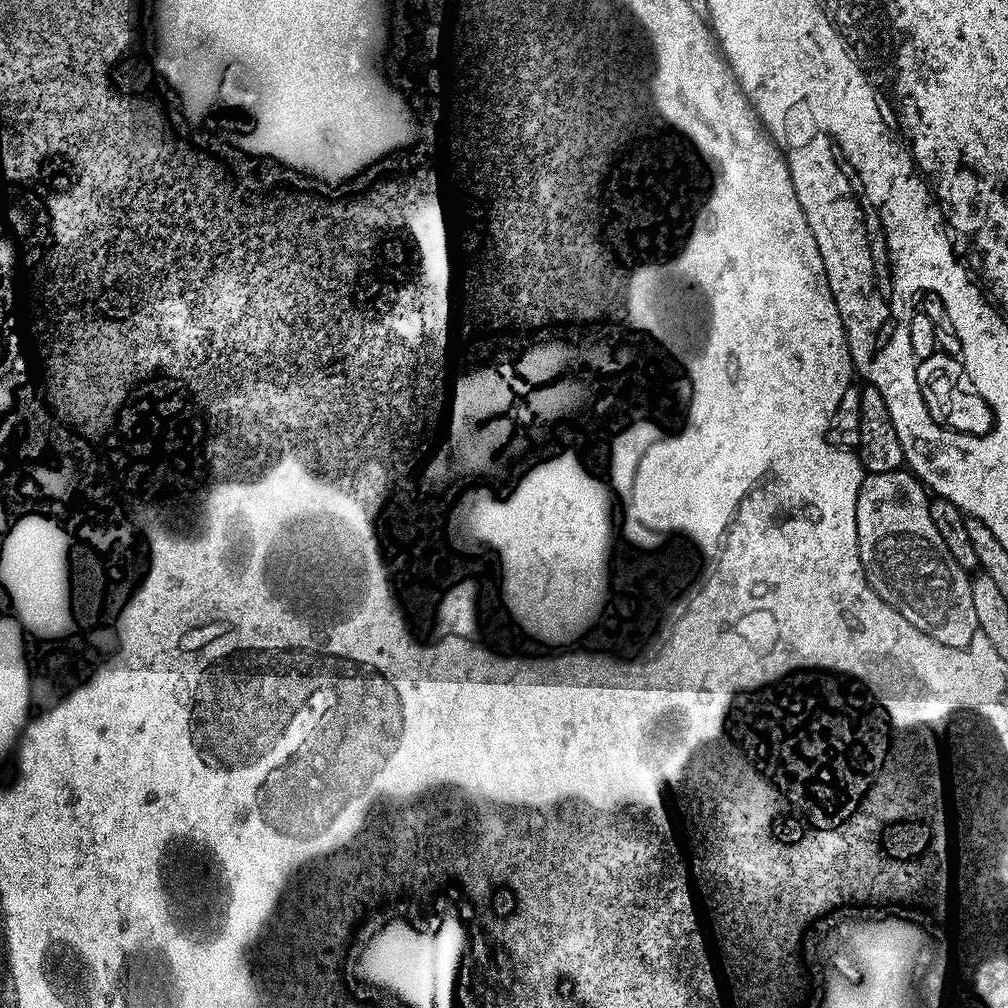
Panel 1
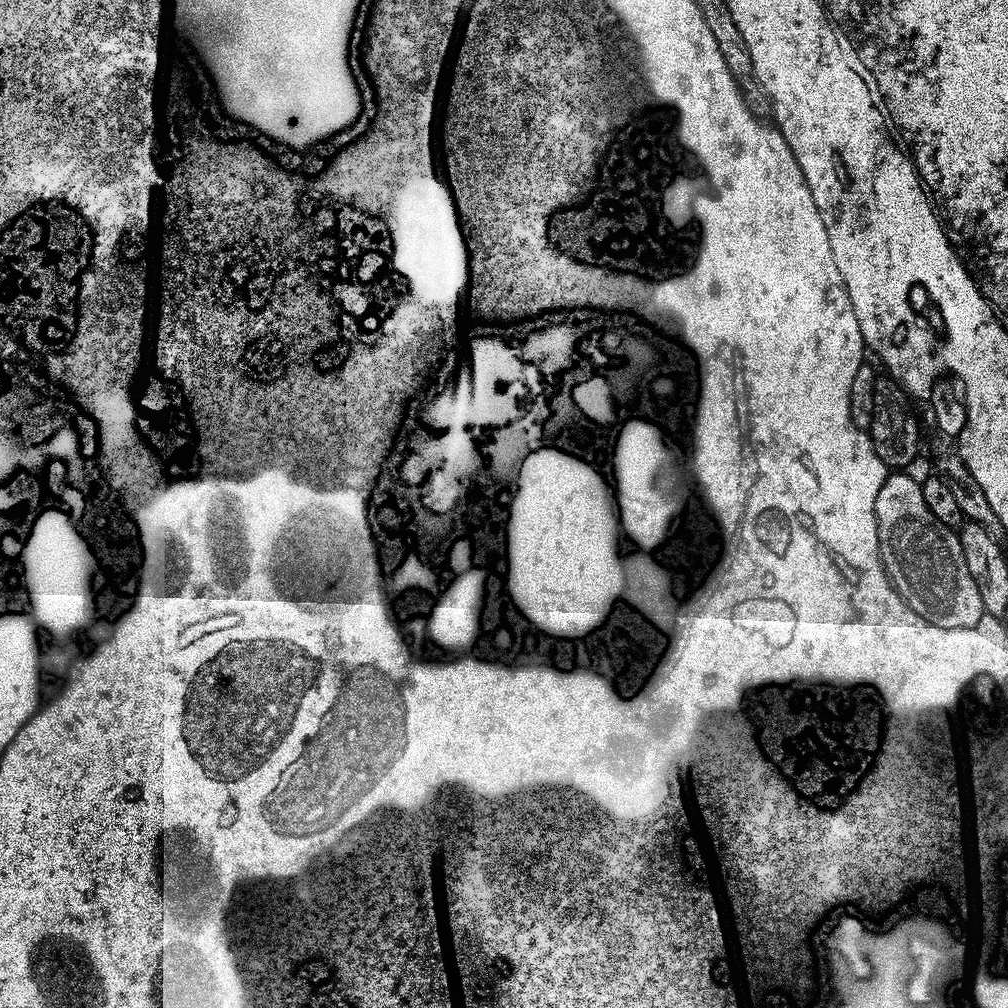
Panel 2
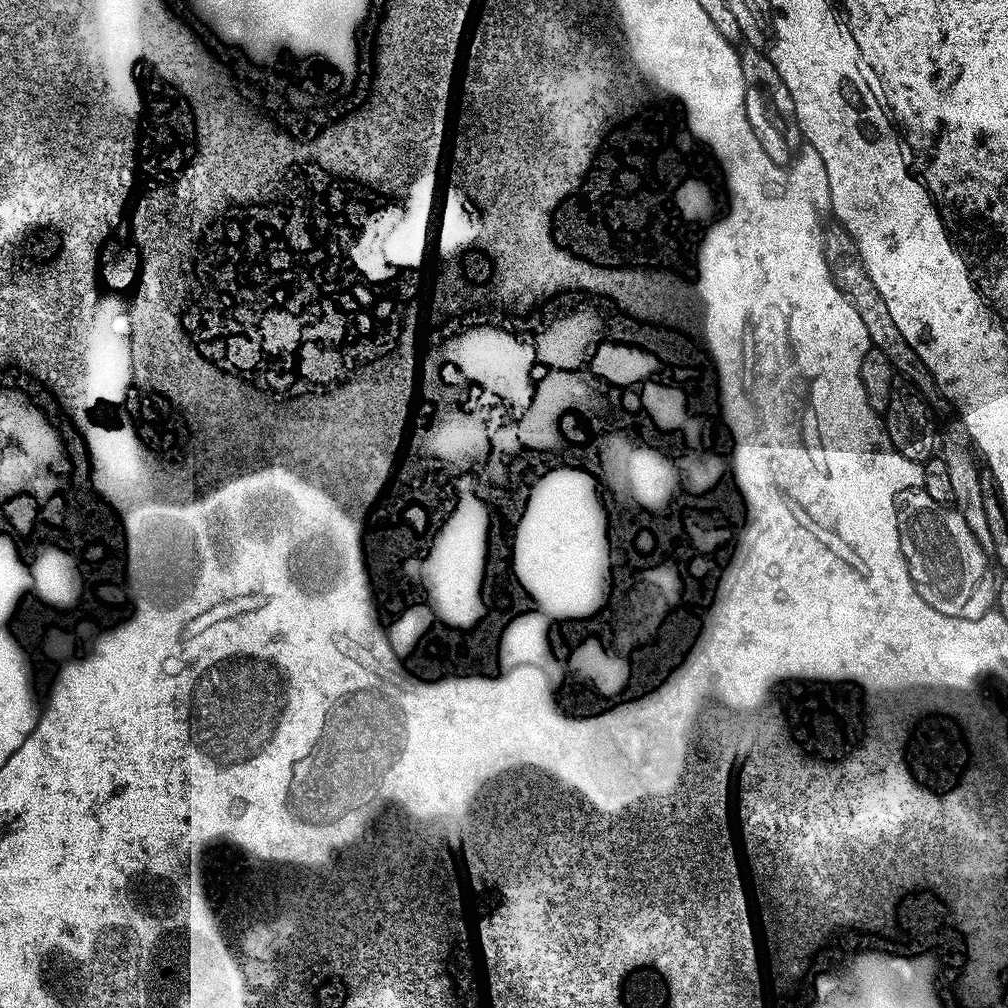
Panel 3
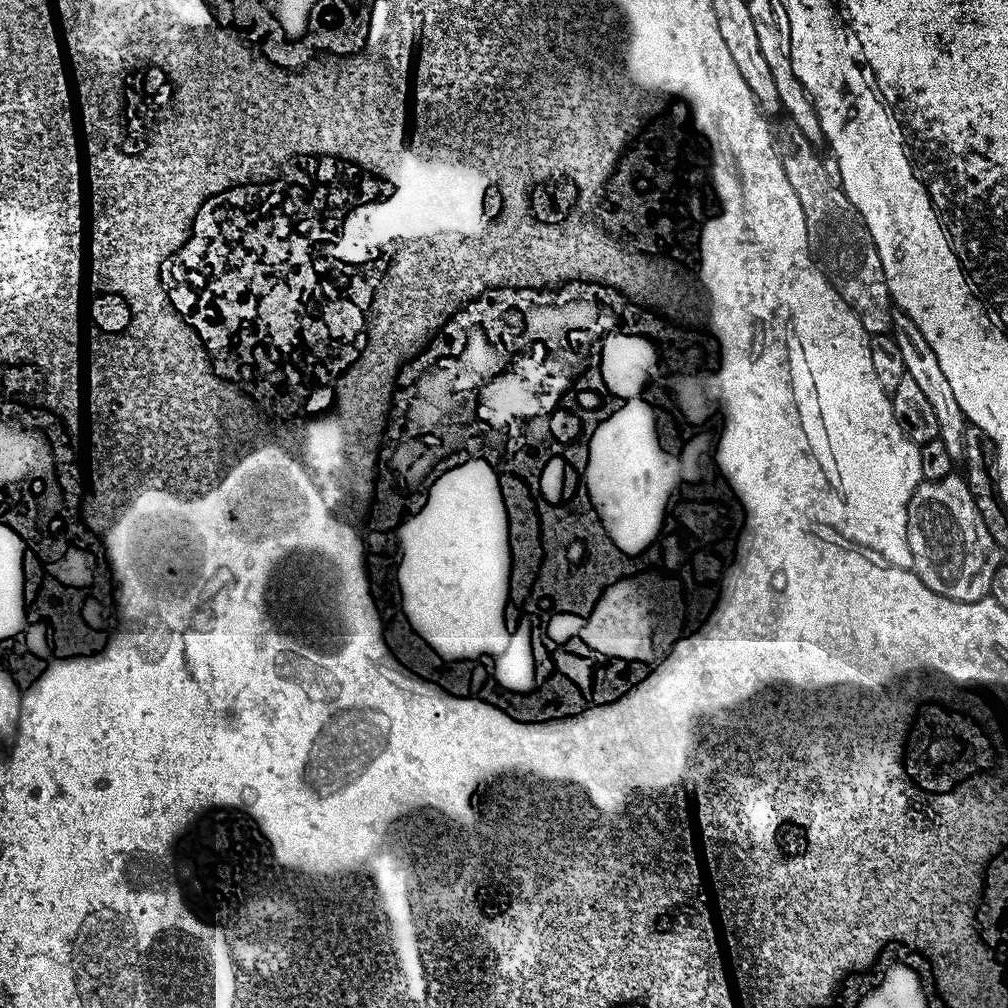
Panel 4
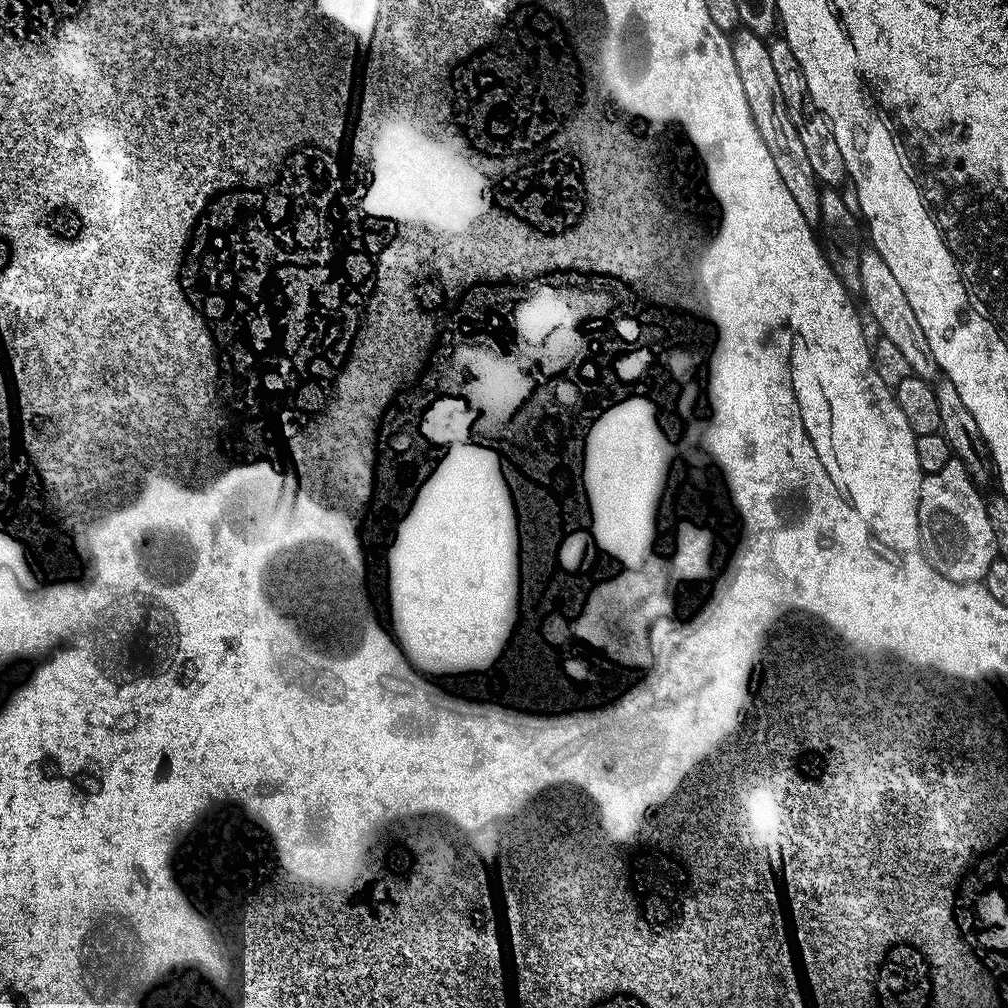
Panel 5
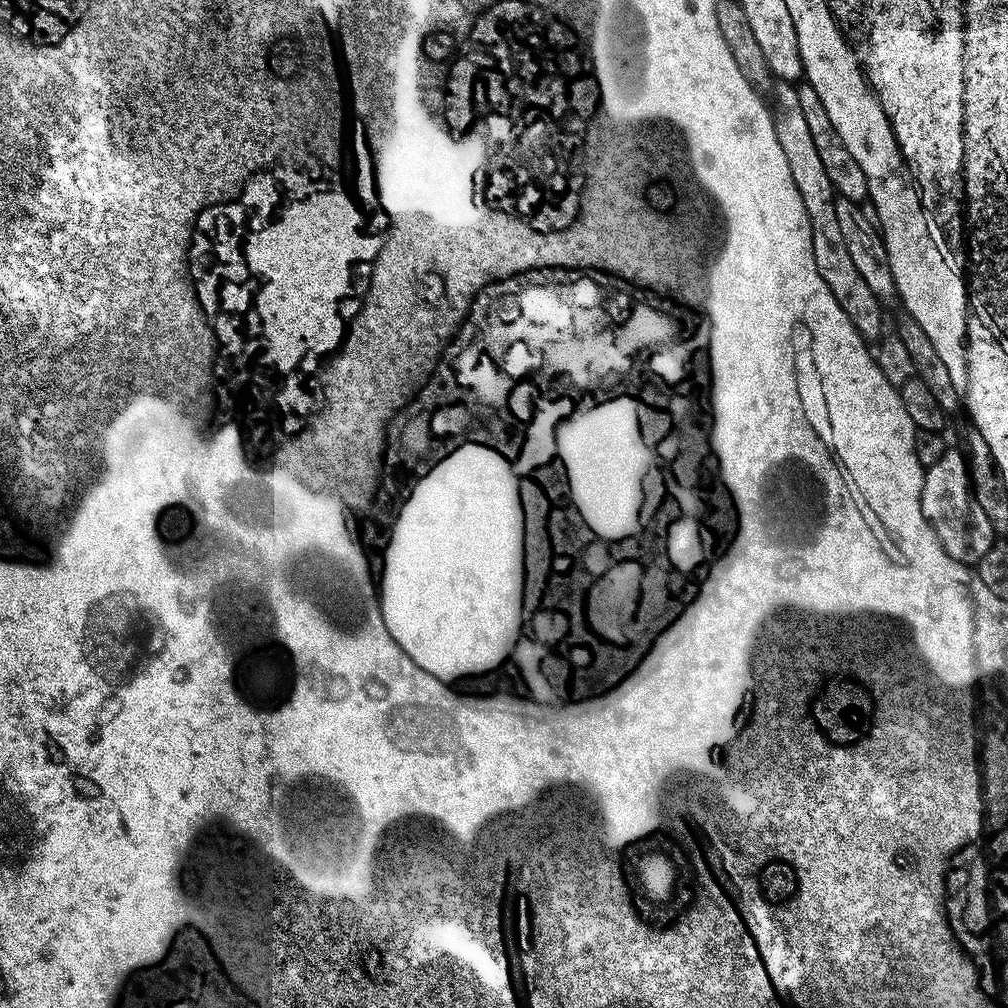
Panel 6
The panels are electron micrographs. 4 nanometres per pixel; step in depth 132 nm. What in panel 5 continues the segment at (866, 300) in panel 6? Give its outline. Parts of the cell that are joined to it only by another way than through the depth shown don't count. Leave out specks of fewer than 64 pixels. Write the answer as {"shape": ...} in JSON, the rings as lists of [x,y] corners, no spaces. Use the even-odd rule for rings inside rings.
{"shape":[[[740,36],[732,44],[732,56],[736,59],[738,78],[748,99],[755,131],[759,139],[766,142],[786,190],[790,190],[794,202],[802,210],[805,218],[819,217],[822,192],[819,192],[821,189],[810,166],[810,158],[804,149],[801,133],[799,131],[796,133],[796,128],[792,125],[783,102],[779,100],[780,80],[776,77],[776,68],[772,65],[772,56],[768,53],[767,46],[756,36]]]}

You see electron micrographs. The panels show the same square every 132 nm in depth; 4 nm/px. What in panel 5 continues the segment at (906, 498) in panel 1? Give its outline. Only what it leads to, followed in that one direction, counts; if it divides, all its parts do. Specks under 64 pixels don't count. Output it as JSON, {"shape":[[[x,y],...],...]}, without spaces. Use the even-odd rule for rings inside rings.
{"shape":[[[953,458],[942,466],[942,470],[930,472],[920,483],[920,497],[918,498],[918,526],[920,527],[920,546],[924,550],[928,561],[938,572],[950,578],[950,582],[959,584],[974,584],[983,581],[986,570],[990,570],[990,562],[998,558],[994,526],[990,526],[990,514],[985,497],[980,497],[981,489],[970,478],[963,462]]]}

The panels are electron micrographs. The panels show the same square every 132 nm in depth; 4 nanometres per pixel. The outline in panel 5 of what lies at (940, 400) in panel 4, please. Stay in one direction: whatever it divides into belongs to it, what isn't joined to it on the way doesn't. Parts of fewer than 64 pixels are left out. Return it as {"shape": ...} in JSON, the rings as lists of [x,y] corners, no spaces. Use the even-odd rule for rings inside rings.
{"shape":[[[872,250],[860,260],[860,288],[864,291],[864,300],[868,303],[868,312],[876,319],[880,327],[879,335],[883,339],[894,342],[902,354],[904,364],[907,365],[915,375],[929,382],[935,381],[938,376],[936,360],[932,357],[932,351],[928,345],[928,333],[922,330],[920,315],[910,306],[906,298],[904,286],[894,278],[890,266],[880,257],[879,251]]]}

